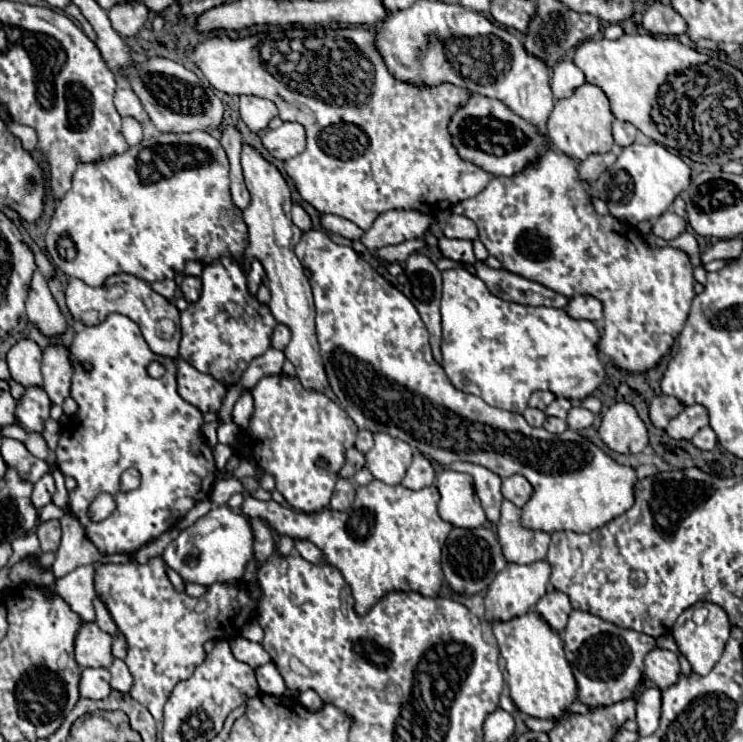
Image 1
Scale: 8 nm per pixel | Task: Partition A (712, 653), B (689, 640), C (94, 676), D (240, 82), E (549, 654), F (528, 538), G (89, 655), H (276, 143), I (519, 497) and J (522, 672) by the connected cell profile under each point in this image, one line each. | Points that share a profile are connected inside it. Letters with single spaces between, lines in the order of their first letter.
A B
C
D
E J
F
G
H
I

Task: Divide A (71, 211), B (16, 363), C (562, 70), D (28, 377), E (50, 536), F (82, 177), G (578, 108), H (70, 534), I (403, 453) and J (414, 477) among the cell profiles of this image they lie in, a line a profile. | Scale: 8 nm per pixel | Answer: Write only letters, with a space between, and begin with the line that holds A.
A F
B D
C
E
G
H
I
J

